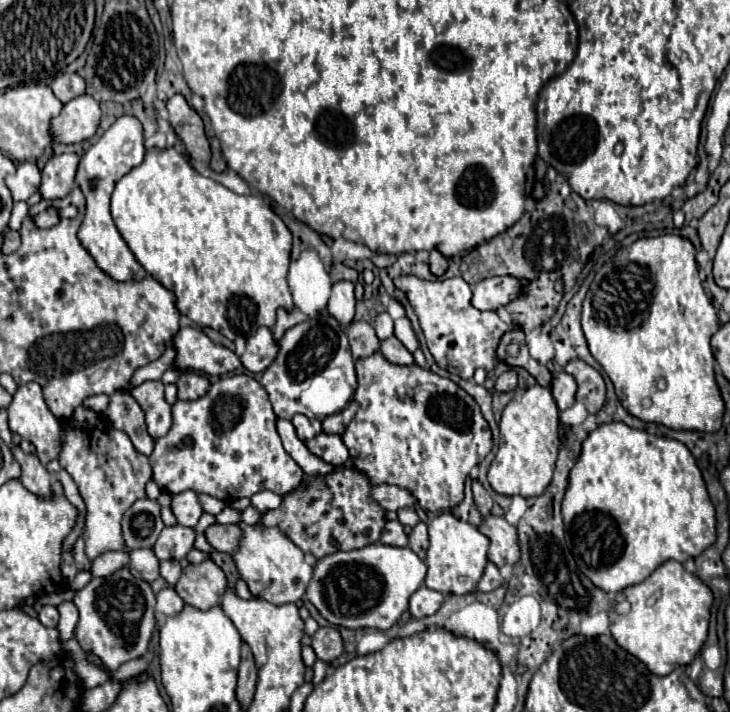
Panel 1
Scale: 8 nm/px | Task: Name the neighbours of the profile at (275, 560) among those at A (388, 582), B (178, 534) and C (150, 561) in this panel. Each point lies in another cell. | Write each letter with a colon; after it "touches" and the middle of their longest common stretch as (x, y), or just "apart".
A: touches (308, 583)
B: apart
C: apart

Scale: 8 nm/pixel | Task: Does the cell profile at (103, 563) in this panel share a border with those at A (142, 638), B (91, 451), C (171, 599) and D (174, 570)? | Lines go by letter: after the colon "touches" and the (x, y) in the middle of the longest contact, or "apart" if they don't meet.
A: touches (110, 575)
B: touches (108, 550)
C: apart
D: apart

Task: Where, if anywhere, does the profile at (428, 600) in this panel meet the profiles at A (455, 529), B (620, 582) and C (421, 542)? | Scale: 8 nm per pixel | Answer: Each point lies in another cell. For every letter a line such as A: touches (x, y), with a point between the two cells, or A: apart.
A: touches (434, 590)
B: apart
C: apart

